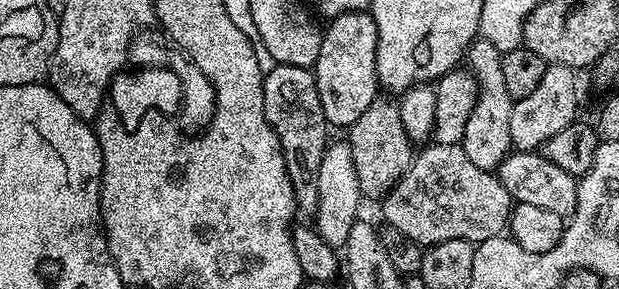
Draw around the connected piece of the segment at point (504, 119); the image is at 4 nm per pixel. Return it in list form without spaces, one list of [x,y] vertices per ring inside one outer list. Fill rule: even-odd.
[[[479,37],[467,49],[465,63],[473,72],[476,81],[479,82],[479,96],[477,97],[477,105],[473,105],[473,113],[469,113],[469,121],[465,125],[465,133],[463,134],[462,146],[465,154],[469,156],[469,161],[473,161],[473,165],[477,165],[477,169],[485,169],[486,171],[495,171],[501,165],[501,161],[505,161],[505,157],[510,155],[513,148],[511,146],[511,138],[509,137],[509,117],[511,116],[512,99],[509,97],[509,89],[505,89],[505,76],[501,73],[502,54],[487,39]]]

